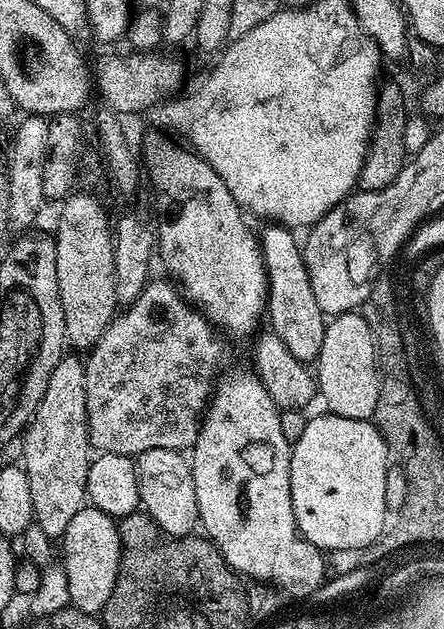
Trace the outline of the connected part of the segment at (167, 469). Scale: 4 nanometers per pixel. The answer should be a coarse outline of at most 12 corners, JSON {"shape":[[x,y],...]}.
{"shape":[[177,449],[139,453],[141,508],[167,538],[200,522],[189,460]]}

